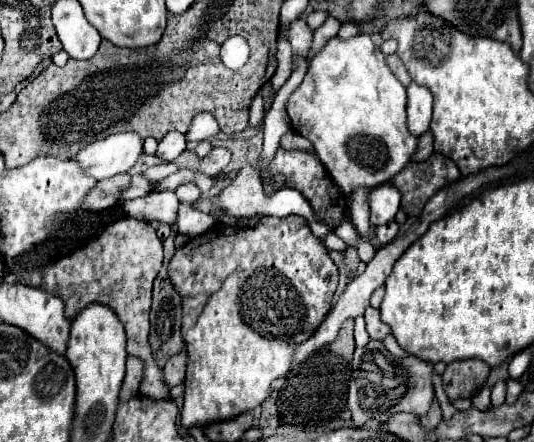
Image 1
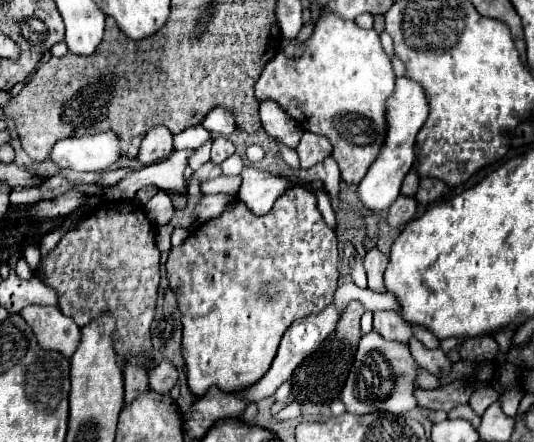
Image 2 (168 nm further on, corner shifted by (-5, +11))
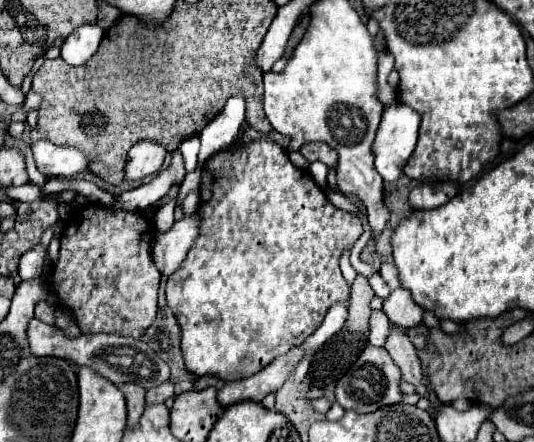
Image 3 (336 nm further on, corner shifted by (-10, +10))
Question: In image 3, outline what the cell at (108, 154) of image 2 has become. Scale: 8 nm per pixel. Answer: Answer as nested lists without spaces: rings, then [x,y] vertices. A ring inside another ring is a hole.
[[[47,140],[31,144],[37,170],[47,178],[73,178],[77,172],[87,172],[87,154],[69,146],[55,146]]]

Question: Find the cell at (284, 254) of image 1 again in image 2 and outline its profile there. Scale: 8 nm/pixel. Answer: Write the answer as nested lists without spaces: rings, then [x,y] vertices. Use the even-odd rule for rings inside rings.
[[[292,187],[288,189],[282,197],[276,199],[272,211],[268,215],[256,217],[252,215],[246,205],[242,201],[234,201],[234,205],[230,205],[230,209],[226,209],[226,213],[222,213],[216,219],[210,219],[206,223],[202,223],[196,231],[192,231],[188,235],[188,239],[180,245],[174,247],[170,251],[170,257],[166,261],[166,271],[168,271],[168,281],[170,287],[174,289],[176,297],[178,297],[178,307],[182,311],[182,325],[184,325],[184,335],[182,335],[182,355],[186,361],[186,375],[188,375],[188,389],[196,395],[202,397],[210,387],[218,387],[224,393],[240,393],[244,389],[248,389],[250,385],[258,383],[266,371],[270,369],[280,339],[284,335],[284,331],[290,327],[292,321],[310,315],[312,311],[318,311],[326,305],[330,305],[330,301],[334,299],[334,291],[336,291],[336,281],[338,281],[338,265],[340,265],[340,255],[338,255],[338,247],[336,247],[336,231],[332,227],[328,227],[316,207],[316,195],[304,187]]]

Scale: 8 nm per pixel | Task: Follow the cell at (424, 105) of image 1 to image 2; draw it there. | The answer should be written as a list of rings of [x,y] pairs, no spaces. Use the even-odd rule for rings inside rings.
[[[400,77],[396,81],[396,91],[390,97],[388,103],[388,139],[382,147],[380,157],[374,161],[374,165],[368,169],[366,177],[358,183],[358,197],[370,211],[384,211],[388,209],[398,197],[404,177],[408,175],[412,163],[414,163],[414,141],[422,125],[426,123],[430,113],[426,91],[420,83],[410,81],[408,77]]]

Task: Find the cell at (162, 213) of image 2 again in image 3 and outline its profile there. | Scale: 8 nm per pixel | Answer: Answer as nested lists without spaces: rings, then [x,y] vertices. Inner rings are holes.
[[[196,169],[187,173],[183,184],[181,184],[181,192],[179,192],[179,196],[177,196],[177,202],[181,202],[181,200],[183,200],[183,198],[185,198],[185,196],[191,192],[191,190],[200,188],[201,178],[201,169]]]

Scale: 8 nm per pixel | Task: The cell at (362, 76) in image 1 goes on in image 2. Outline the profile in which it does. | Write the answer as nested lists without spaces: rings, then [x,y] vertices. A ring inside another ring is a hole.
[[[324,15],[316,21],[302,57],[288,59],[278,53],[266,65],[256,83],[256,99],[278,101],[304,131],[330,139],[332,159],[338,163],[344,183],[358,185],[386,141],[386,101],[394,87],[396,75],[378,33],[358,27],[354,21]]]

